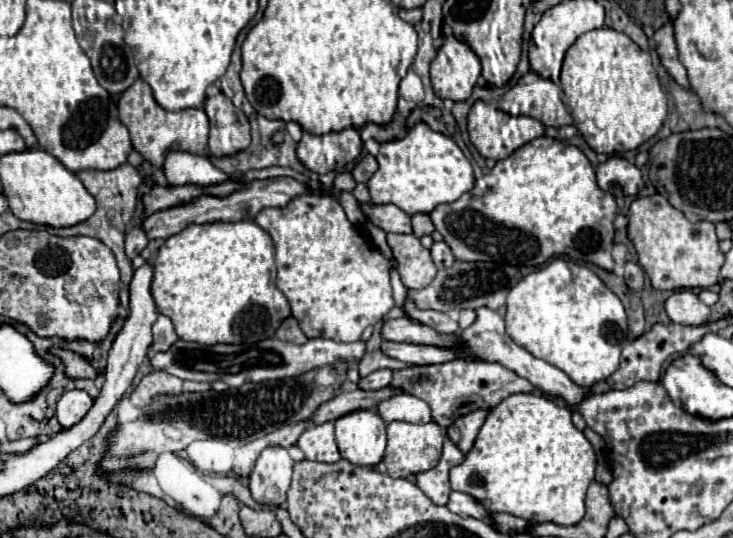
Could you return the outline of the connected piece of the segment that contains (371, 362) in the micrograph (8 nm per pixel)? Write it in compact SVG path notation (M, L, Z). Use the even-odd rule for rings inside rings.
M382 321L374 325L374 335L370 337L368 341L368 351L364 355L364 359L360 361L360 377L366 377L378 369L402 369L402 367L410 367L410 365L404 365L396 359L390 359L386 355L382 355L380 351L380 343L382 343L382 337L380 337L380 329L382 329Z

